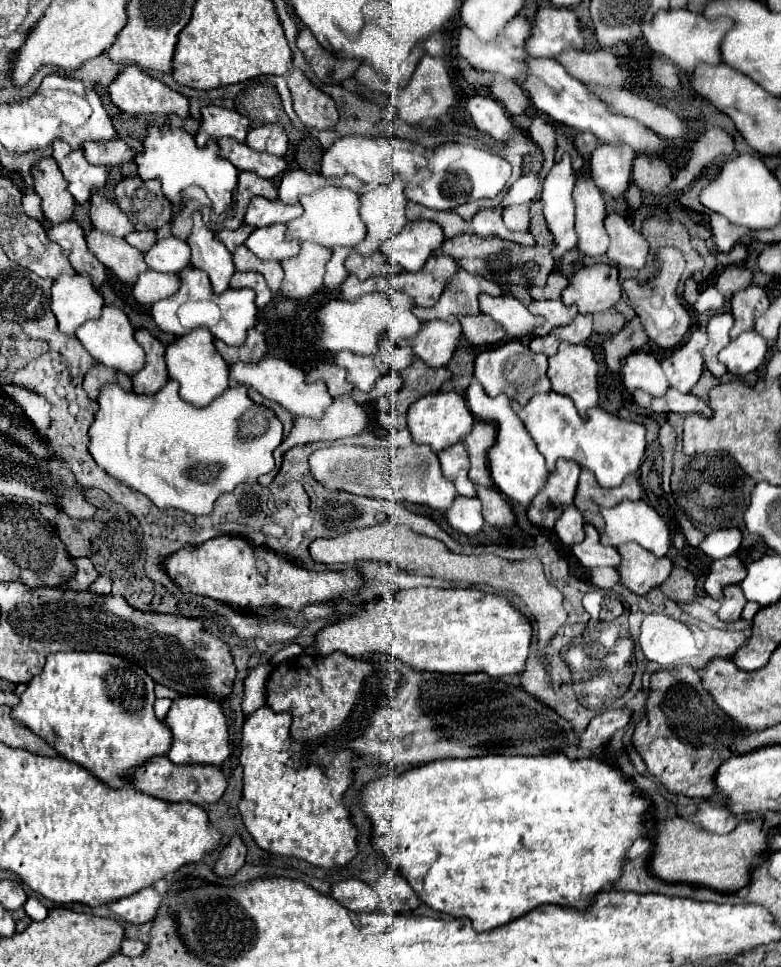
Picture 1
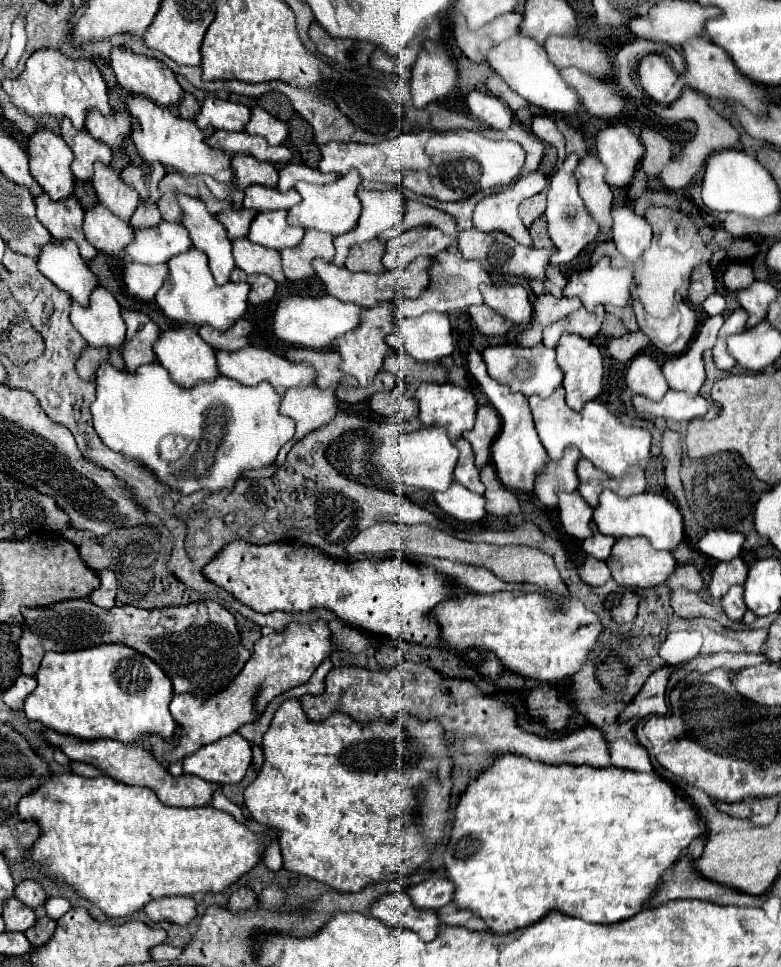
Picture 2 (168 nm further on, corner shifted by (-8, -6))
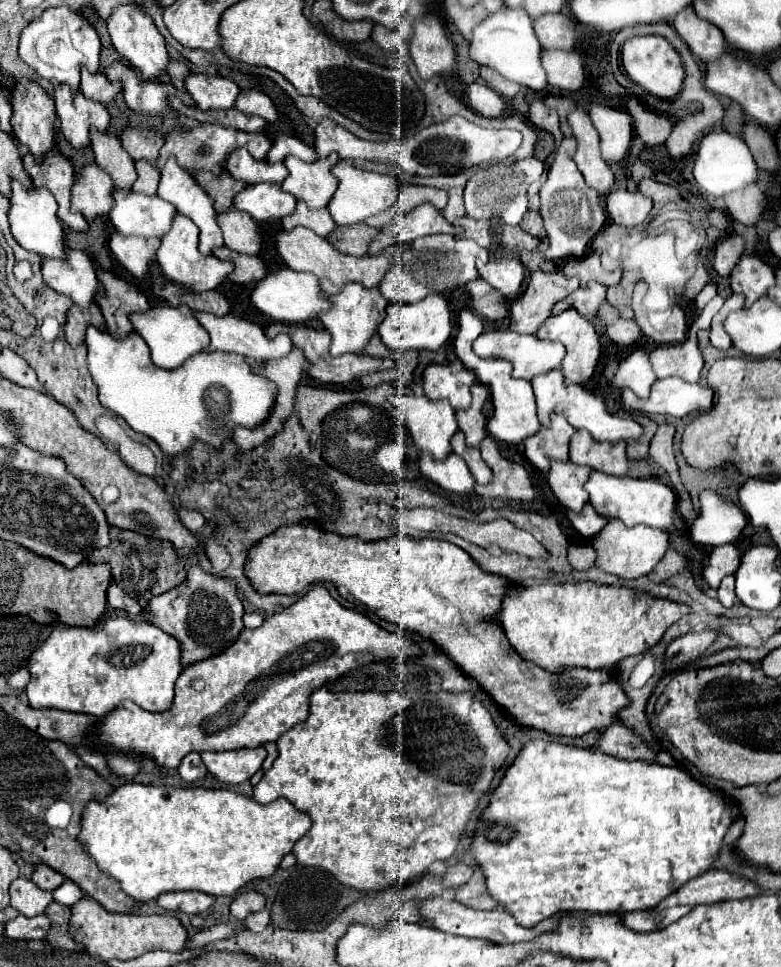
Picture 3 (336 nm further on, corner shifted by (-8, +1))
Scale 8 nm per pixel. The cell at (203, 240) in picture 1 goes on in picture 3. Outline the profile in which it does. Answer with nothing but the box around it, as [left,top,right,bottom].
[157,159,225,255]

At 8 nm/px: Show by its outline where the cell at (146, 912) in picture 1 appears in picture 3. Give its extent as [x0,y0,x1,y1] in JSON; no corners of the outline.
[157,891,215,915]

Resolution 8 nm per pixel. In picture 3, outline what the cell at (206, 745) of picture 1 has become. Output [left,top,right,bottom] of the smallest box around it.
[201,747,265,783]

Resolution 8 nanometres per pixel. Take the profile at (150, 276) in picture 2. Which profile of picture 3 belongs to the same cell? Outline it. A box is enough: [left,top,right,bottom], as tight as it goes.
[111,231,159,279]

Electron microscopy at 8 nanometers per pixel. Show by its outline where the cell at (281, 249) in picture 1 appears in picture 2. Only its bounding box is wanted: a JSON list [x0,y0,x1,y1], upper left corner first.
[249,210,305,250]

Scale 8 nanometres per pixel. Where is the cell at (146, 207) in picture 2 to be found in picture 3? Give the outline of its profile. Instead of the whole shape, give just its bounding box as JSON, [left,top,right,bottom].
[133,161,159,195]

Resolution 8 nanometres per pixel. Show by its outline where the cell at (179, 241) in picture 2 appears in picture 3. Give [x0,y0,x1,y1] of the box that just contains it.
[109,189,177,239]

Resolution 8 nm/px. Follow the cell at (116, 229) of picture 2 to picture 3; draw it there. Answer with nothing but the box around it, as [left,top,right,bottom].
[71,163,113,221]

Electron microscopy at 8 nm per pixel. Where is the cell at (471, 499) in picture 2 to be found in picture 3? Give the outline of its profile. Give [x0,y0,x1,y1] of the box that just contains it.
[419,453,477,495]

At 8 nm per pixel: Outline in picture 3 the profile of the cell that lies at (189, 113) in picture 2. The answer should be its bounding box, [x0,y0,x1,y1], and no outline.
[167,61,191,91]

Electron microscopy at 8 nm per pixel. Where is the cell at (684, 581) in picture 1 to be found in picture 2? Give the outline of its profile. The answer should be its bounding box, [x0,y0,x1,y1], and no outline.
[665,564,703,592]

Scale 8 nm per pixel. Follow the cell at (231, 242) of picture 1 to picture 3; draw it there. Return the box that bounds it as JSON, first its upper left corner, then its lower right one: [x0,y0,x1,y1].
[195,173,245,213]

